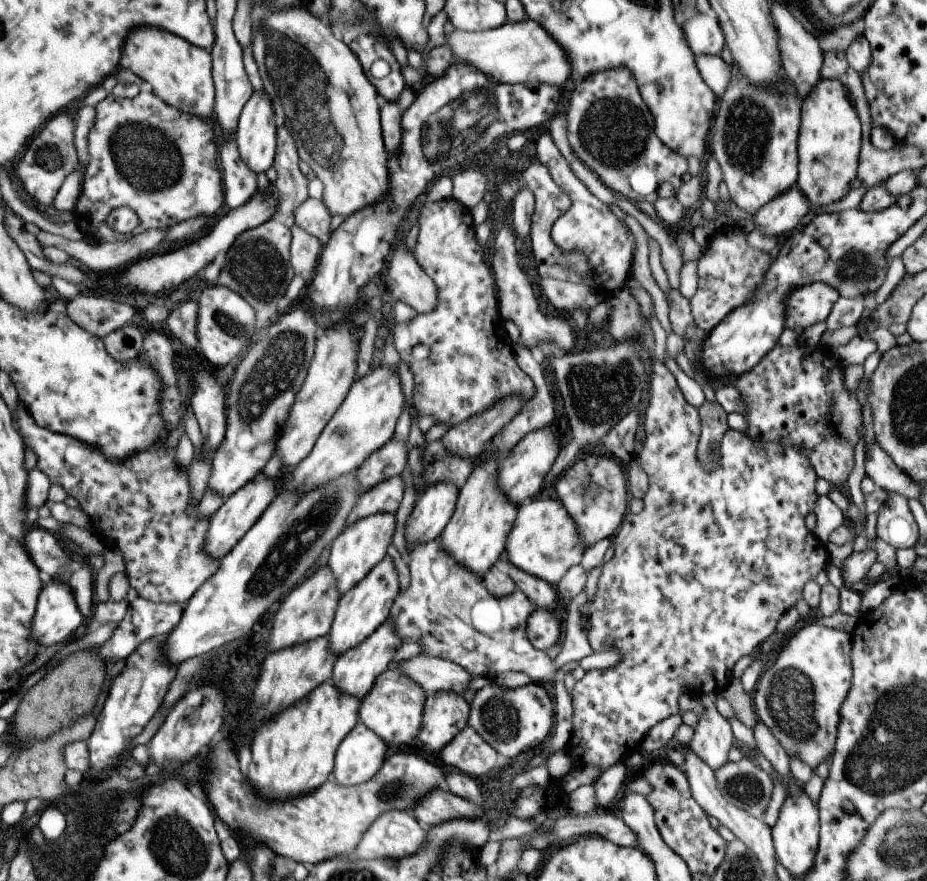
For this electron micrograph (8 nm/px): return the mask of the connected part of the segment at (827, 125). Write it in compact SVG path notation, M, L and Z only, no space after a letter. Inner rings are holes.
M819 79L801 101L800 123L796 138L798 158L796 187L804 194L812 209L817 206L828 205L830 202L836 202L851 189L849 182L856 178L861 132L854 105L849 103L844 85L839 79Z

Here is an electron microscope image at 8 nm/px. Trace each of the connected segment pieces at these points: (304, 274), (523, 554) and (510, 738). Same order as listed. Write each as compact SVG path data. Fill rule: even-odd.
M297 224L292 228L292 235L291 264L296 274L309 283L314 279L325 245Z
M549 498L527 500L518 506L503 554L505 560L554 587L570 566L579 565L585 549L572 516L561 501Z
M529 681L523 686L508 689L494 682L478 689L471 703L467 725L491 747L500 759L509 759L526 750L537 748L549 734L553 706L542 684Z

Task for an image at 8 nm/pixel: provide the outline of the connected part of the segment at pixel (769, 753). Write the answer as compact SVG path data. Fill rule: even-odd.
M755 718L752 726L752 734L755 740L755 746L761 756L771 764L773 770L779 776L791 776L788 767L788 754L785 749L778 743L773 733L759 720Z

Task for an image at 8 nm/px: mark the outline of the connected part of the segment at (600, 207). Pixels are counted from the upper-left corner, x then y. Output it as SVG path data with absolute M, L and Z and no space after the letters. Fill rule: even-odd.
M547 132L541 134L537 140L536 157L538 162L549 171L553 182L567 193L570 200L570 207L551 225L551 240L559 250L577 249L584 252L588 263L592 266L584 283L593 287L604 298L610 297L612 290L625 285L625 278L631 275L633 235L623 227L606 204L597 200L579 182Z

